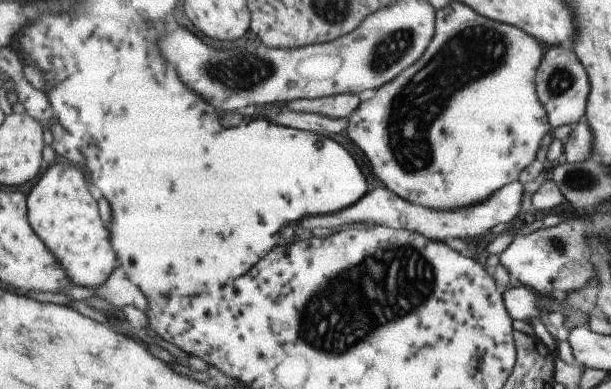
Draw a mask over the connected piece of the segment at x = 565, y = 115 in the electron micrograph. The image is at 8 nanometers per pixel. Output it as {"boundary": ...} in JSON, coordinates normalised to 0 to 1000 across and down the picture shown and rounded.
{"boundary":[[[917,116],[895,118],[892,149],[879,193],[879,231],[899,290],[902,324],[923,326],[933,316],[946,319],[953,296],[961,296],[964,244],[969,231],[961,172],[953,162],[936,121]]]}

